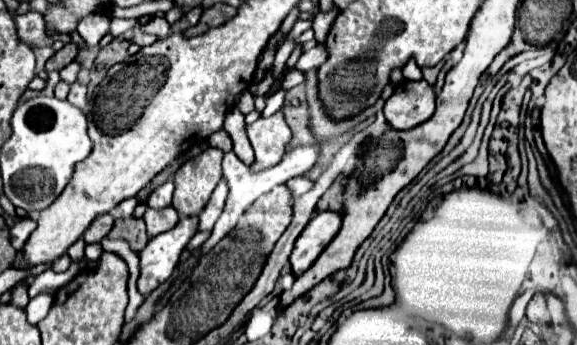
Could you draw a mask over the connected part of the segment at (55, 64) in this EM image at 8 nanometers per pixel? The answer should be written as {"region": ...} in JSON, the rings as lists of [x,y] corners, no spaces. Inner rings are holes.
{"region":[[[69,42],[69,44],[65,44],[59,52],[55,52],[55,54],[51,56],[51,60],[47,62],[45,70],[47,70],[47,72],[49,72],[49,70],[61,70],[61,68],[65,68],[69,62],[73,62],[77,54],[79,54],[79,46],[77,46],[75,42]]]}

